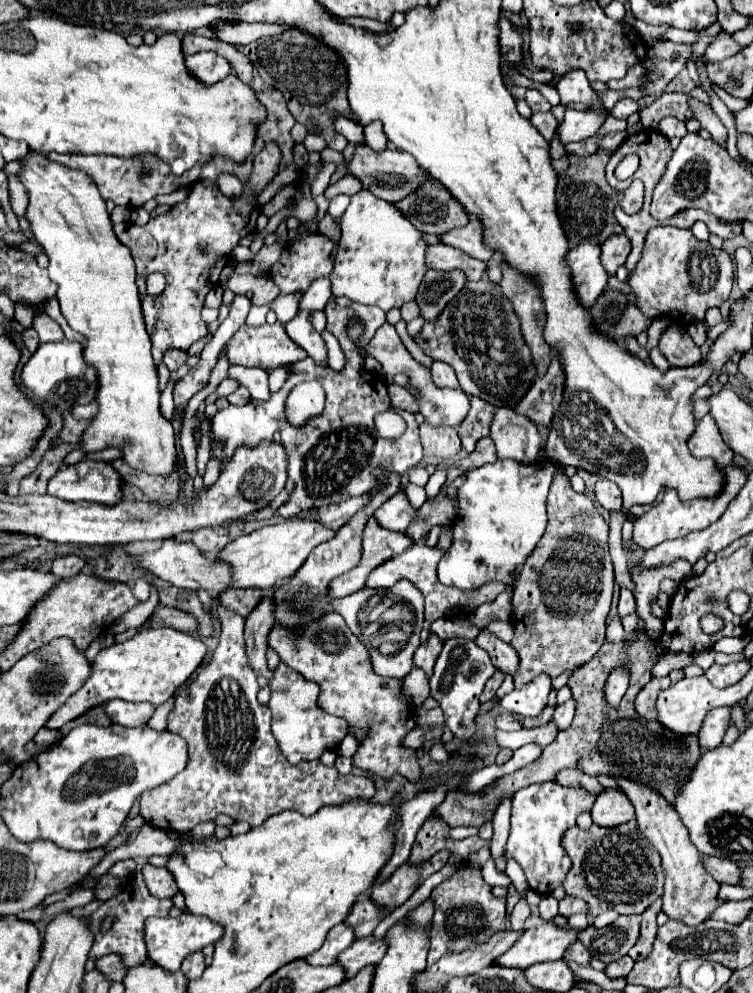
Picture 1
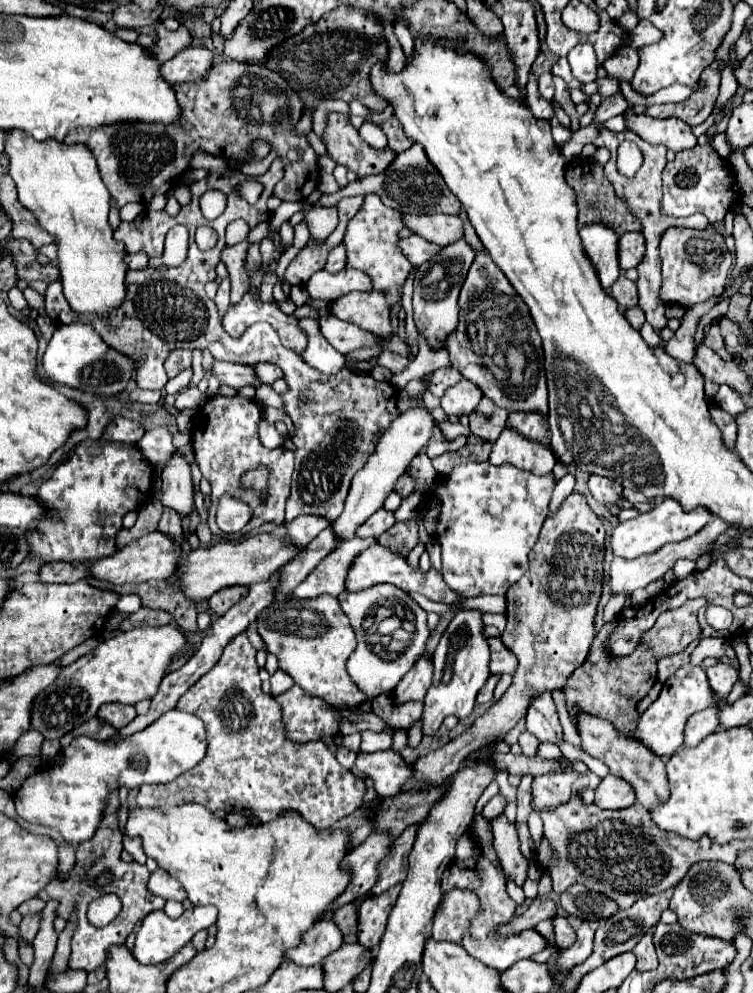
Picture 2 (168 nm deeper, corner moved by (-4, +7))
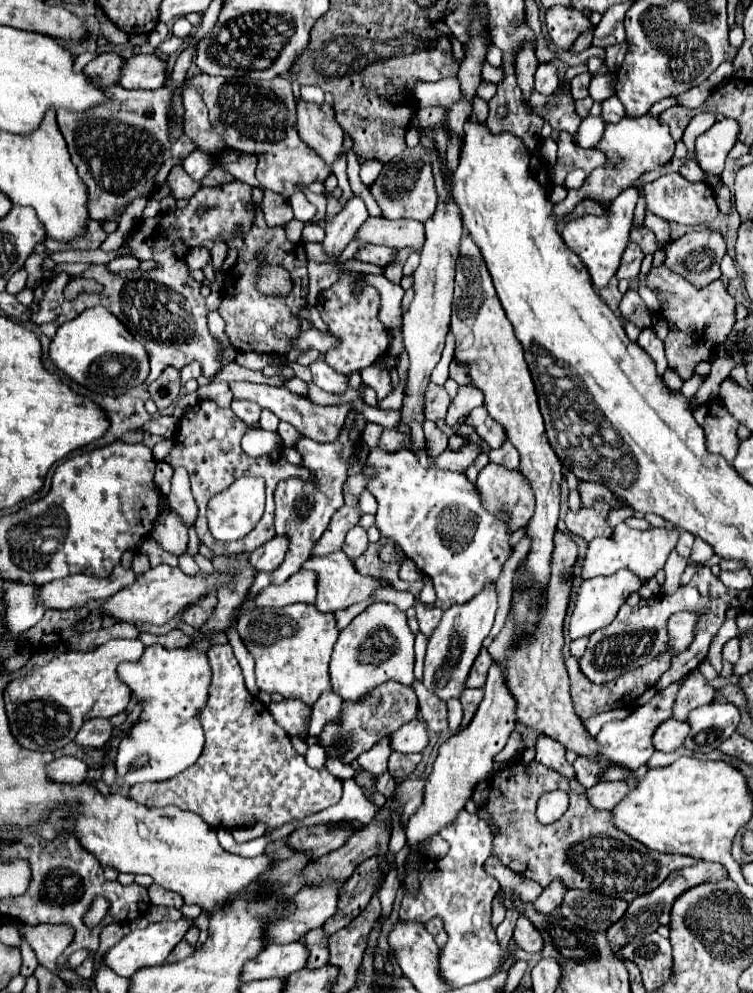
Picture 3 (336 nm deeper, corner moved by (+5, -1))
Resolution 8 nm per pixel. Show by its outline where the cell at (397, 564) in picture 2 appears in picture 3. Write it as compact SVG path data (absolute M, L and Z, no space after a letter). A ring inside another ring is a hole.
M335 551L323 557L311 557L301 565L301 569L313 571L317 577L317 597L313 605L321 613L335 613L339 609L347 609L349 605L365 601L373 589L385 587L385 585L379 585L379 581L371 581L371 577L363 577L355 573L353 561L347 561L347 557L343 557L343 551Z

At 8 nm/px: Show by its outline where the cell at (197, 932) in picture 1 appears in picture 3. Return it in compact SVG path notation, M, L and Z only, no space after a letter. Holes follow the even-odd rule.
M185 917L179 921L161 921L161 923L149 923L145 929L135 929L131 933L127 933L115 947L111 947L105 957L103 963L105 967L113 969L117 975L121 977L131 977L137 969L141 967L151 967L151 965L163 965L167 955L173 951L173 947L183 939L183 935L189 931L189 927L193 927L193 921L187 921Z

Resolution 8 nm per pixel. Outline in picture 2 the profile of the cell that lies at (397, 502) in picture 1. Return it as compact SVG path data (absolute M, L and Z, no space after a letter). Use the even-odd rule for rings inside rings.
M382 507L372 517L368 517L368 521L364 521L364 525L360 525L360 531L356 531L356 535L358 537L378 537L384 531L388 531L394 523L396 523L394 511L388 511Z

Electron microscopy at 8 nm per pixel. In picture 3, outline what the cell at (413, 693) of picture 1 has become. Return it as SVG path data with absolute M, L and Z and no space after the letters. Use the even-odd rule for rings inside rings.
M383 737L373 749L361 753L361 755L357 757L357 761L359 761L359 765L361 765L363 769L367 769L369 773L381 775L381 773L387 771L387 759L389 759L389 755L391 755L391 749L387 749L387 737Z

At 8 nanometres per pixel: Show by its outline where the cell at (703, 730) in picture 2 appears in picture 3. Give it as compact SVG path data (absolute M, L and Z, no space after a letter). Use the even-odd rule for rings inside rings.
M667 719L655 729L653 745L655 745L657 751L671 753L671 751L675 751L677 747L683 745L683 737L685 735L687 735L687 723L685 721Z

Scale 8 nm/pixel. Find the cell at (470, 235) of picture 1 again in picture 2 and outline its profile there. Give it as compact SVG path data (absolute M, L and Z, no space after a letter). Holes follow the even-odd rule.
M402 215L402 217L408 229L438 245L452 245L464 237L464 221L456 215L420 215L420 217Z

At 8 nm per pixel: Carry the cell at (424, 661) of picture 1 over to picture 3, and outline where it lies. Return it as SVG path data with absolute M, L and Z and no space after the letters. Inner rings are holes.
M385 681L383 685L371 689L365 697L357 701L343 701L341 715L337 721L325 725L317 743L325 749L327 757L335 757L343 763L353 763L363 751L369 751L383 737L391 735L401 725L413 721L417 717L417 695L413 689L399 685L397 681Z

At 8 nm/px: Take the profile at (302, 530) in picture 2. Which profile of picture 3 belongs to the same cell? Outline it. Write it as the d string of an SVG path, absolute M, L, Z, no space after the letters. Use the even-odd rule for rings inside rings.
M273 537L259 549L249 553L249 563L253 565L255 571L273 571L275 567L281 565L283 557L287 553L287 537Z

